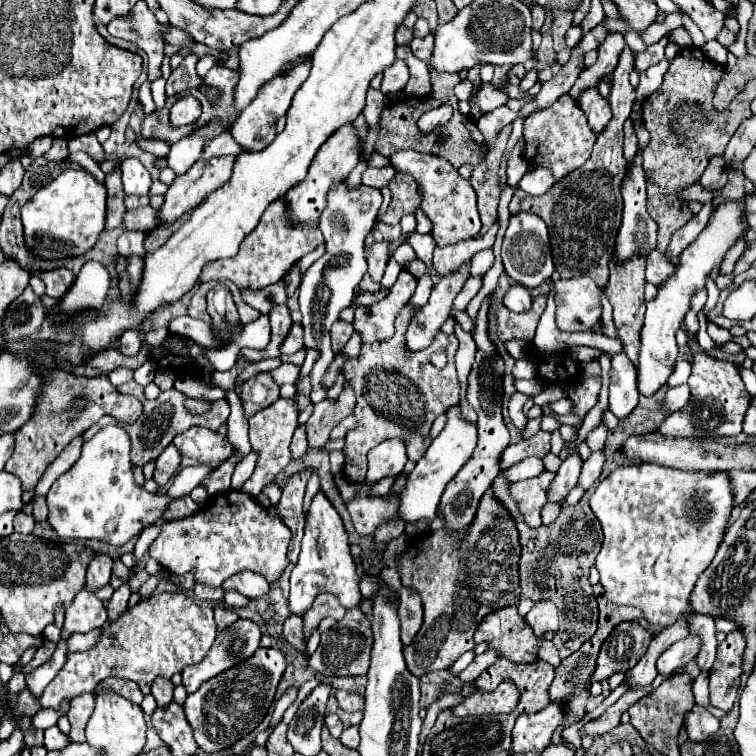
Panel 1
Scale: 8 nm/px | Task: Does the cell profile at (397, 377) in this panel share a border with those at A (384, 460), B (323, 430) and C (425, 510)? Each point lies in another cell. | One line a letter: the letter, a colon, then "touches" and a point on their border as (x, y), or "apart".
A: touches (378, 444)
B: touches (354, 396)
C: touches (425, 452)

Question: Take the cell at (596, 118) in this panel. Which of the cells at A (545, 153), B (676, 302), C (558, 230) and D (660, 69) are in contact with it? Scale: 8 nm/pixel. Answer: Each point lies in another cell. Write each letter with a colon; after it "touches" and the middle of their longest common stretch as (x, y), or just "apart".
A: touches (586, 120)
B: apart
C: touches (610, 119)
D: apart

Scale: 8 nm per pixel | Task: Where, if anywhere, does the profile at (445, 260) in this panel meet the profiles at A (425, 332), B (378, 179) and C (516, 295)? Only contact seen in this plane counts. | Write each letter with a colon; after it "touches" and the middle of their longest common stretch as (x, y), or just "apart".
A: touches (456, 269)
B: apart
C: apart

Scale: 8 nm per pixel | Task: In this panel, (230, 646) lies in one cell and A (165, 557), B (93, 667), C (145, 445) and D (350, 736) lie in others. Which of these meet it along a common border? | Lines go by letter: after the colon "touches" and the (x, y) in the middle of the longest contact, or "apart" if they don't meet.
A: apart
B: touches (203, 656)
C: apart
D: apart

